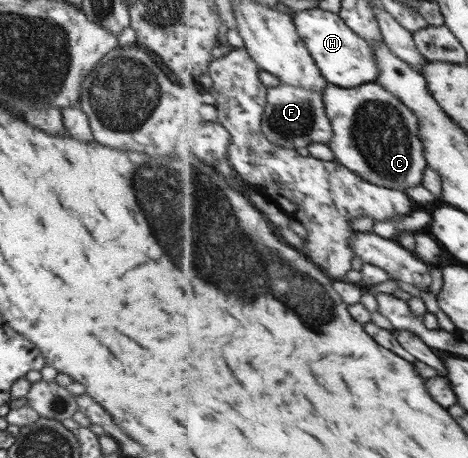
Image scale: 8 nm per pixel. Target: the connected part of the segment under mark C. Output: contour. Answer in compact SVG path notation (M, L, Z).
M377 82L358 88L342 88L330 84L325 92L325 101L328 115L335 126L335 137L329 145L335 153L335 160L344 163L369 182L380 186L406 190L424 183L425 172L429 166L424 141L420 137L420 117L400 97Z

